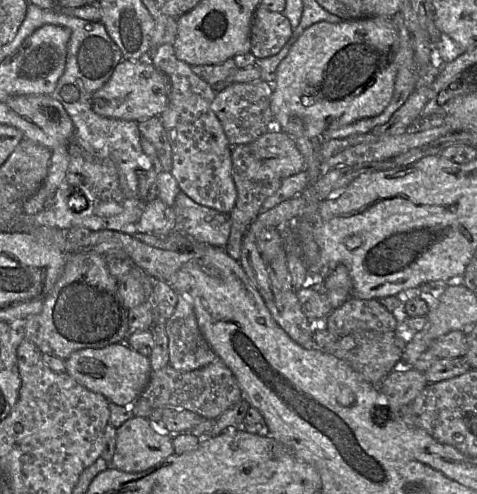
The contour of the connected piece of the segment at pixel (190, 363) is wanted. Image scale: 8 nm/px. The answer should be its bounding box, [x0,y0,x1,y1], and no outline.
[165,296,218,372]

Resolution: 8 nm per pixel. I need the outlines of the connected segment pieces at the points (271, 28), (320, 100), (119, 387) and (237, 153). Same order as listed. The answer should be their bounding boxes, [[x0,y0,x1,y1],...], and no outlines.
[[250,5,293,58],[268,17,399,136],[65,343,152,406],[225,144,282,261]]

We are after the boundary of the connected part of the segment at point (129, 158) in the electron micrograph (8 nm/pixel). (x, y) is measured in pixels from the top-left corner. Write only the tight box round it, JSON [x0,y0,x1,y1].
[43,10,149,203]

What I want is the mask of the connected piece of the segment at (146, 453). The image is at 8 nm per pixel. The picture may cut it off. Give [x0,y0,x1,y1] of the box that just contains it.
[110,416,174,473]

